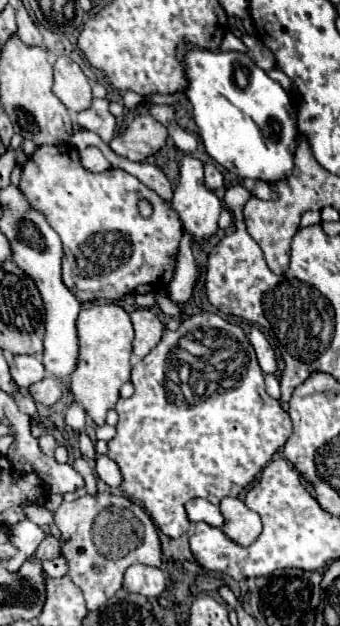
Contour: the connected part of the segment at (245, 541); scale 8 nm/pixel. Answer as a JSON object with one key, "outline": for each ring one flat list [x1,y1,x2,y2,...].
{"outline":[[224,498,220,502,220,510,226,520,222,530,234,542,248,546,260,536,260,532,262,532,260,516,254,510,250,510,242,498]]}

